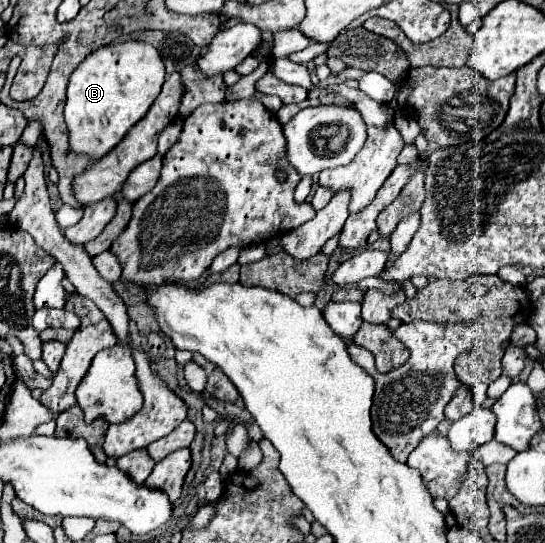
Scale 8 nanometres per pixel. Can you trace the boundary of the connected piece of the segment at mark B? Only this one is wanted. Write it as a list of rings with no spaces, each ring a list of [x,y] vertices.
[[[124,41],[124,43],[110,43],[92,51],[70,75],[68,81],[68,101],[66,101],[66,125],[70,131],[70,147],[76,153],[88,153],[92,159],[106,155],[126,133],[134,127],[150,109],[154,99],[158,97],[164,83],[164,63],[150,43],[144,41]]]

